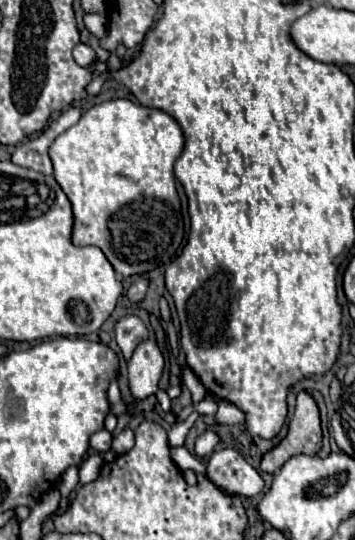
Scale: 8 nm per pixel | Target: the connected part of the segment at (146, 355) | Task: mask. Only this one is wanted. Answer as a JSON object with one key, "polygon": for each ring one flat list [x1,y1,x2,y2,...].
{"polygon":[[154,338,144,340,134,350,128,362,128,382,130,392,136,400,144,400,158,392,158,380,162,374,164,358]]}

